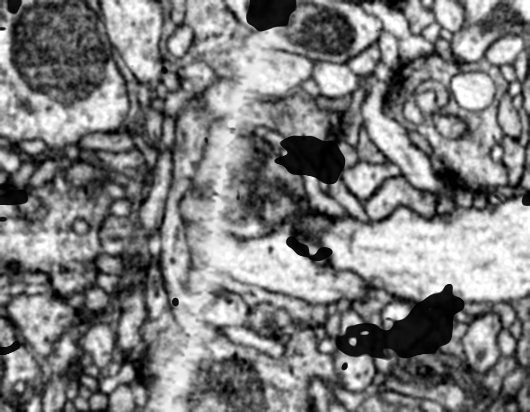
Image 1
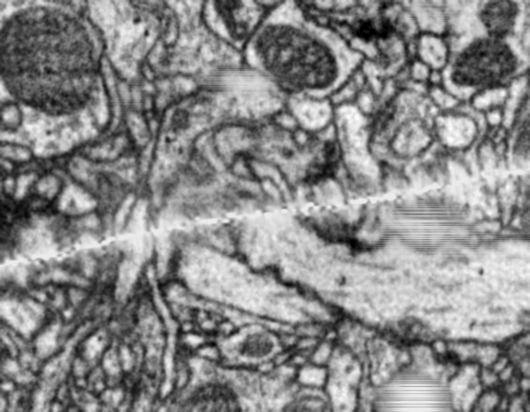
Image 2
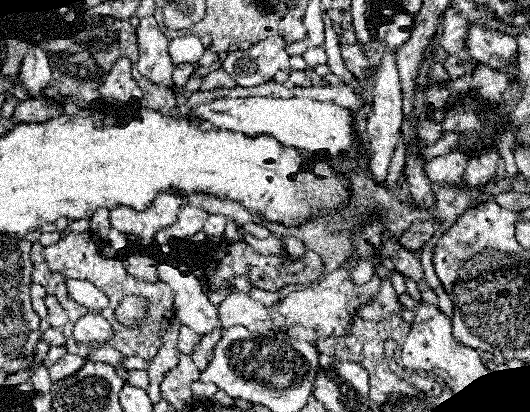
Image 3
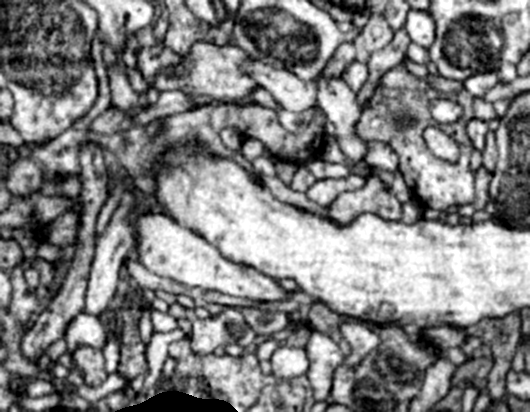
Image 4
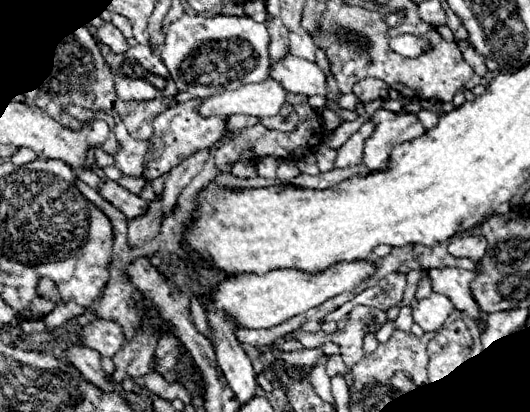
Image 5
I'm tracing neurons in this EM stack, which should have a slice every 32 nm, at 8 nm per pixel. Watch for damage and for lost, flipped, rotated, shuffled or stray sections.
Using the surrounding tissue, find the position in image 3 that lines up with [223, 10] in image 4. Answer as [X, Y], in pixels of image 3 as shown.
[333, 374]

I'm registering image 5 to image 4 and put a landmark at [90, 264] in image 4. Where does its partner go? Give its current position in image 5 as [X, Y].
[215, 359]

